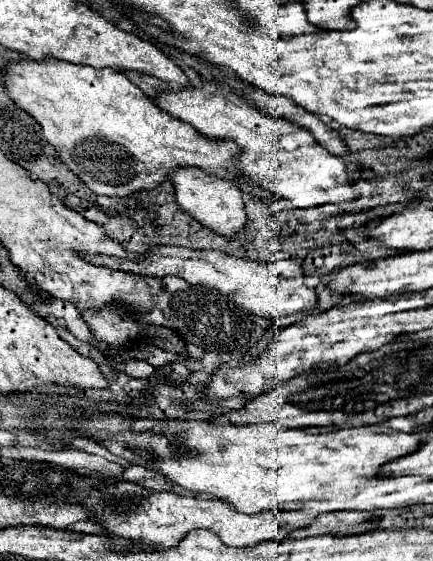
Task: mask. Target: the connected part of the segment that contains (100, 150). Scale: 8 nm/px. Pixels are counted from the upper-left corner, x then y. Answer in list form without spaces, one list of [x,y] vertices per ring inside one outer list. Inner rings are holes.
[[[48,57],[44,61],[10,61],[2,69],[2,79],[6,95],[12,97],[20,109],[24,109],[40,123],[46,141],[58,151],[68,169],[74,171],[96,195],[126,197],[142,189],[152,189],[160,185],[160,181],[166,181],[170,171],[180,165],[196,165],[216,177],[234,179],[236,175],[240,175],[234,167],[238,147],[232,141],[204,139],[204,135],[198,135],[190,123],[174,119],[172,115],[156,107],[150,97],[146,99],[146,95],[120,71],[94,69],[90,65],[74,65]]]

